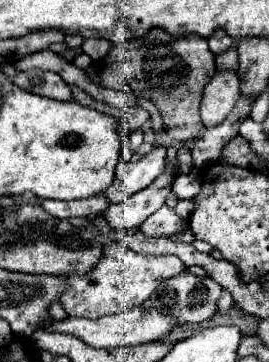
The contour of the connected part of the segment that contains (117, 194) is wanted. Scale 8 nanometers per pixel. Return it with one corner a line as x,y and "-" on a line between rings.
155,146
147,156
141,156
133,162
119,162
115,170
113,184
105,190
105,196
111,204
123,202
131,194
147,188
161,172
165,164
165,146

